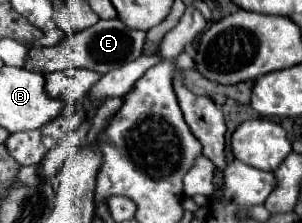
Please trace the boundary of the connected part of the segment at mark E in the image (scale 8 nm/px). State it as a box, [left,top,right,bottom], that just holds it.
[26,19,147,75]

